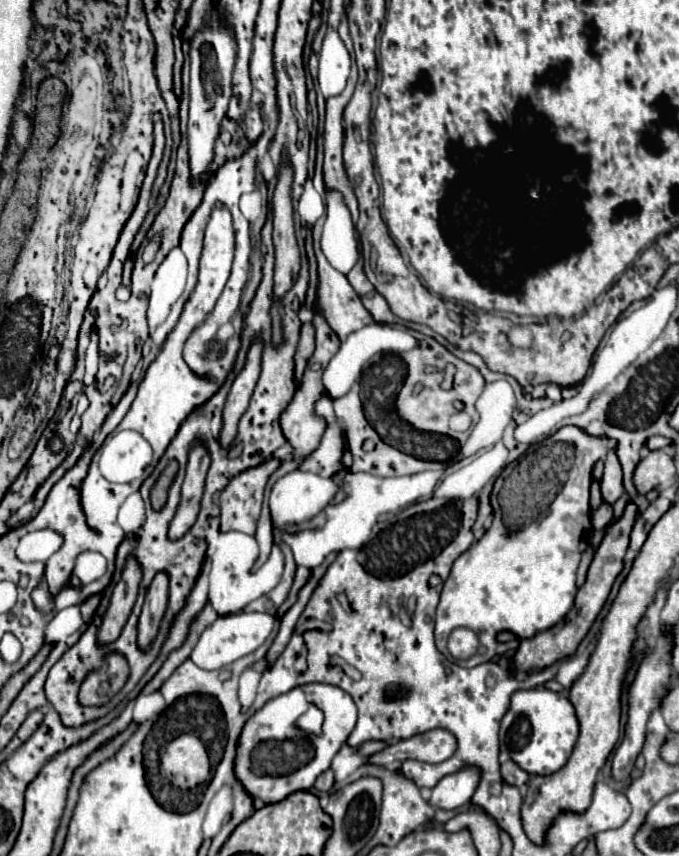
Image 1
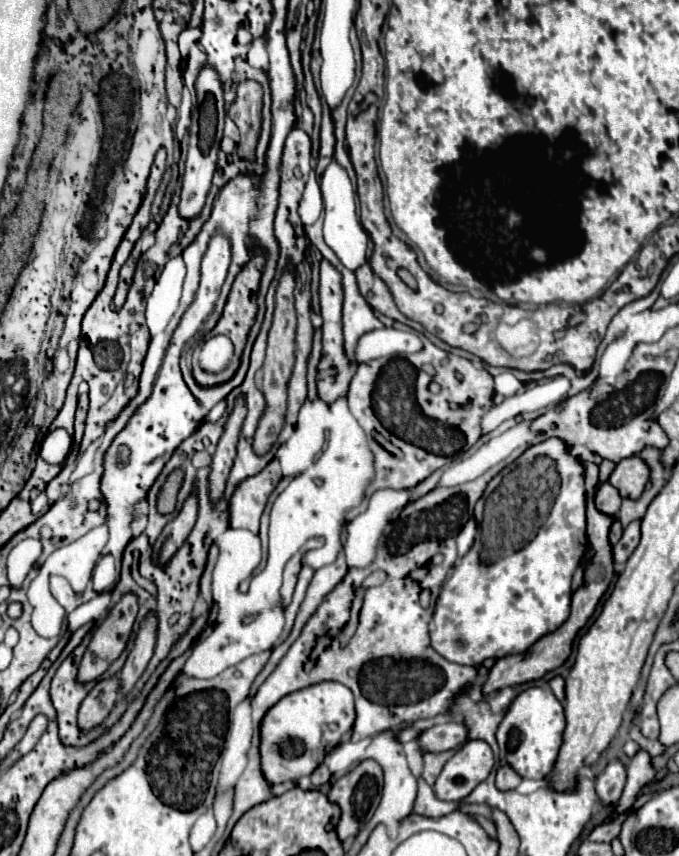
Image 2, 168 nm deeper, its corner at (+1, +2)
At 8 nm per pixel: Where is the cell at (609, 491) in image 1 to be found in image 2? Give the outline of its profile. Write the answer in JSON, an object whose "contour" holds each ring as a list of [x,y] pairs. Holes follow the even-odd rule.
{"contour":[[[604,482],[600,486],[600,490],[596,492],[596,498],[594,498],[594,506],[602,512],[602,514],[608,514],[608,516],[614,516],[618,514],[620,510],[620,494],[616,494],[616,488],[614,486],[608,486],[608,482]]]}

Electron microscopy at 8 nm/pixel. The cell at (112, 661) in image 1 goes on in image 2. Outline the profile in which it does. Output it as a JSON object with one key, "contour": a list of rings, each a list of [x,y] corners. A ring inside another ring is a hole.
{"contour":[[[116,678],[100,680],[92,692],[84,698],[80,712],[78,712],[78,726],[82,732],[88,732],[96,726],[100,726],[110,710],[116,704]]]}

